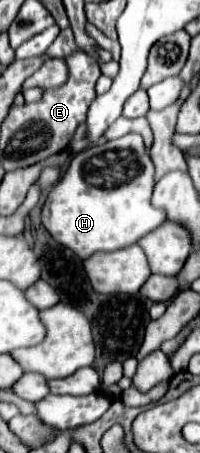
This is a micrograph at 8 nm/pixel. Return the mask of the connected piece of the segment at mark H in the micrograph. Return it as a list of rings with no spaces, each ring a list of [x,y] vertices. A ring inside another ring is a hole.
[[[127,134],[79,152],[59,180],[59,186],[47,196],[41,218],[59,244],[85,260],[99,250],[111,252],[137,244],[167,220],[167,212],[151,204],[153,186],[155,164],[143,136]]]

